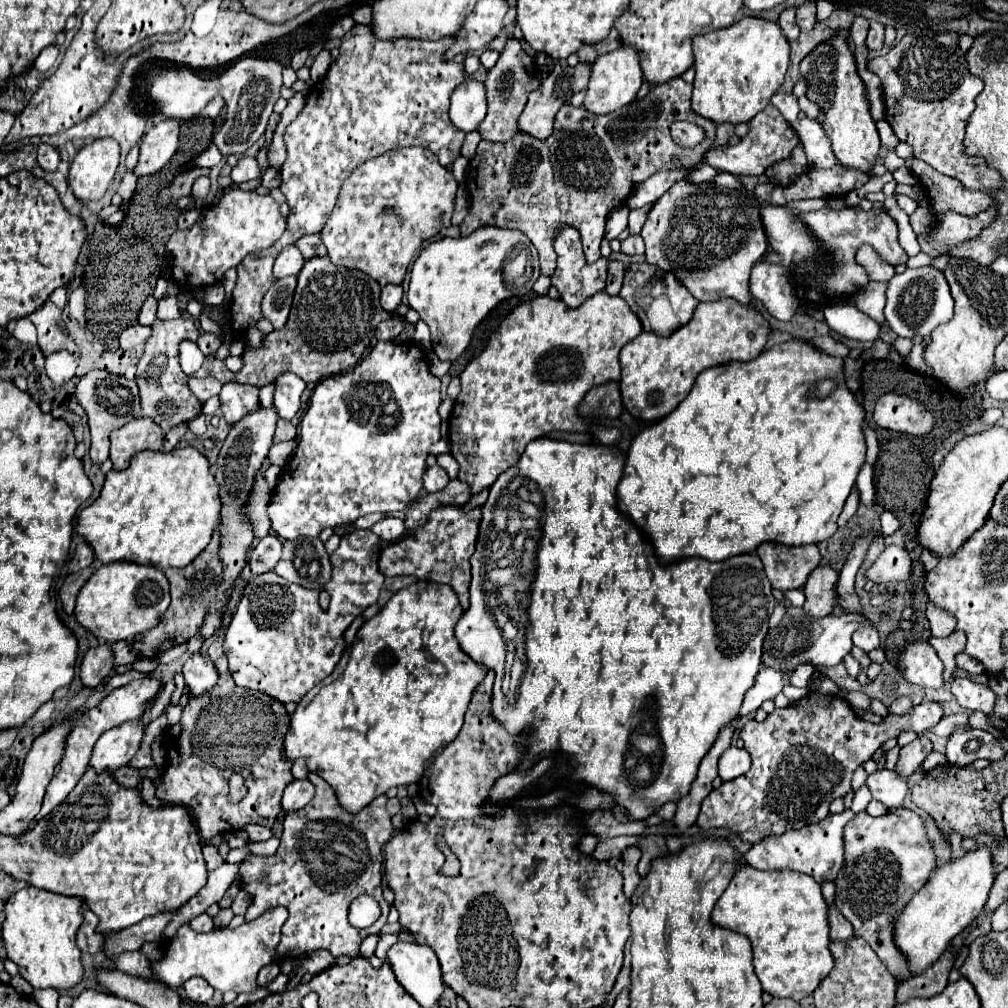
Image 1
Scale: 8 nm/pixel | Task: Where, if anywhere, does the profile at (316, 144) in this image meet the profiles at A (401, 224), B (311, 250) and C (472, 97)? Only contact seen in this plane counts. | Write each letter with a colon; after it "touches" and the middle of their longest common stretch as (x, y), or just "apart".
A: touches (378, 156)
B: touches (306, 234)
C: touches (449, 108)

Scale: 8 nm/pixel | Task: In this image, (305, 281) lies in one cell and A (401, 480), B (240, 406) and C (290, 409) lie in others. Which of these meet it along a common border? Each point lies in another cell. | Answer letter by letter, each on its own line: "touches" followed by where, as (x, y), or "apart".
A: touches (339, 373)
B: touches (246, 383)
C: touches (293, 373)

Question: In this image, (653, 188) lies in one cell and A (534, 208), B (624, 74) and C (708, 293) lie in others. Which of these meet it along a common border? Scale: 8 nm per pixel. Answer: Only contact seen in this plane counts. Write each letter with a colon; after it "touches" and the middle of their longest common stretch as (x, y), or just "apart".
A: touches (650, 176)
B: apart
C: touches (669, 188)

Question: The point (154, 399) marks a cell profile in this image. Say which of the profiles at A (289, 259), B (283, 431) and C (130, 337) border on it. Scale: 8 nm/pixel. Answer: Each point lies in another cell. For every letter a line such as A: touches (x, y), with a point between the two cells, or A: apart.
A: apart
B: apart
C: touches (150, 334)

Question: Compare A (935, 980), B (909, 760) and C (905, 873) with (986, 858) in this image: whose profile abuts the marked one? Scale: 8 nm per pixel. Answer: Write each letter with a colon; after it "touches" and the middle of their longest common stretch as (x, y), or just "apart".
A: touches (931, 964)
B: apart
C: touches (898, 918)

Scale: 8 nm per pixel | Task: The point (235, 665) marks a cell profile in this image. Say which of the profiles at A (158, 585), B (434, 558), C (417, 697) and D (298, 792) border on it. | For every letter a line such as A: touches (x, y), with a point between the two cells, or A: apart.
A: apart
B: touches (378, 567)
C: touches (324, 678)
D: apart

